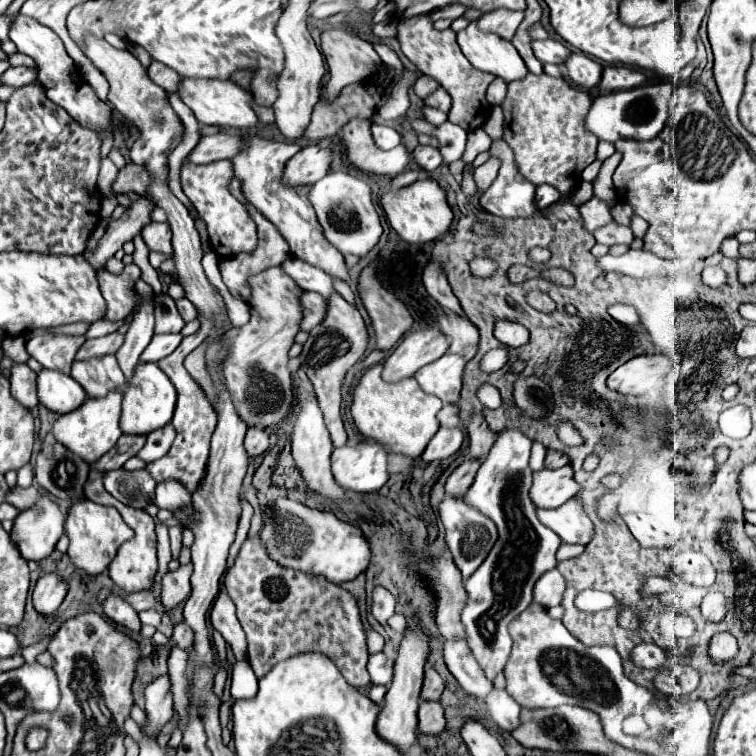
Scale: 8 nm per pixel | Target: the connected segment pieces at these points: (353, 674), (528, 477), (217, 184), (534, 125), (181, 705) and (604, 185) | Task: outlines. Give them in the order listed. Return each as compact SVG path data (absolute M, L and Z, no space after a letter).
M258 535L244 541L234 567L224 577L224 587L236 605L236 615L238 615L238 621L240 621L240 625L246 633L246 641L248 641L248 663L252 665L258 679L264 677L276 663L280 663L288 657L294 657L294 655L306 653L306 651L318 651L318 653L324 653L326 657L330 657L338 665L342 677L352 687L370 685L370 677L366 671L366 663L368 663L366 633L364 633L364 627L360 621L358 603L352 597L352 593L348 593L340 585L326 581L324 577L314 577L314 575L308 575L302 571L292 571L292 569L272 563L272 559L268 559L264 547L260 547Z
M518 429L500 431L488 457L482 461L476 473L474 485L466 493L468 503L480 507L496 523L500 533L496 545L480 565L480 571L466 581L470 599L462 611L468 647L490 681L498 671L504 669L510 655L512 639L508 635L508 623L532 603L534 583L540 579L540 575L556 567L554 555L560 547L560 537L538 521L536 505L528 495L532 485L532 471L528 467L530 447L532 441Z
M182 161L180 169L180 185L184 195L190 199L190 203L196 207L198 215L204 219L210 235L210 247L216 255L230 257L234 253L252 251L258 243L257 227L246 205L240 203L228 187L224 187L224 177L234 177L232 161L212 161L208 165L192 165L188 161Z
M546 73L508 83L504 109L504 141L512 147L520 173L534 185L554 185L562 195L568 195L578 183L580 173L596 159L598 139L584 131L584 115L592 99L586 91L572 87L564 79L554 79Z
M172 645L172 649L167 661L168 673L171 681L171 691L174 698L174 709L180 716L178 728L182 732L185 730L188 722L188 713L186 711L188 697L185 690L187 686L187 661L188 653L176 645Z
M614 153L612 157L608 157L608 159L602 163L598 177L594 179L594 195L596 195L598 199L602 199L602 201L608 201L610 207L614 207L614 205L618 203L618 195L616 195L614 185L612 185L612 173L614 173L614 169L618 167L620 159L622 159L620 153Z

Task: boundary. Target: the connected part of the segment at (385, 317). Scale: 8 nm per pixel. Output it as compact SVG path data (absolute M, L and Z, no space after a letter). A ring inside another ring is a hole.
M370 263L360 277L360 297L364 307L372 317L372 327L376 331L378 349L392 349L400 337L414 325L414 317L408 307L384 289L378 279L378 263Z

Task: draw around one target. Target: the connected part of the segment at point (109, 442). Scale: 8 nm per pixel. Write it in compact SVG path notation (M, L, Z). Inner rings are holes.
M110 393L102 399L86 399L82 407L60 415L56 419L56 423L52 425L52 435L58 443L62 443L68 451L72 451L74 455L78 455L82 461L86 463L94 463L98 461L104 453L108 453L118 437L122 435L120 431L120 413L122 413L122 393Z

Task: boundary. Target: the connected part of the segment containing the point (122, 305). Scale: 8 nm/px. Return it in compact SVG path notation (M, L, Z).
M130 263L124 267L120 275L112 275L104 269L98 271L100 291L106 299L106 319L118 321L126 319L132 313L132 285L140 279L138 265Z

